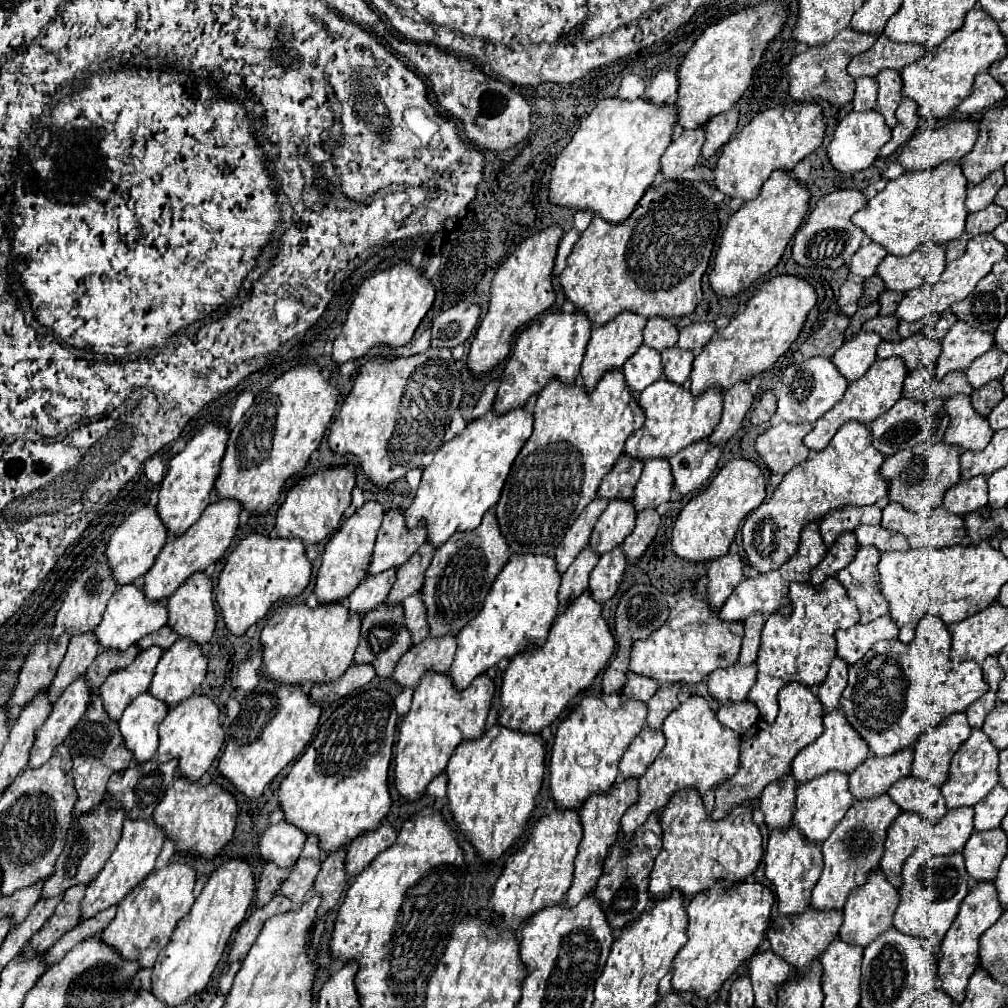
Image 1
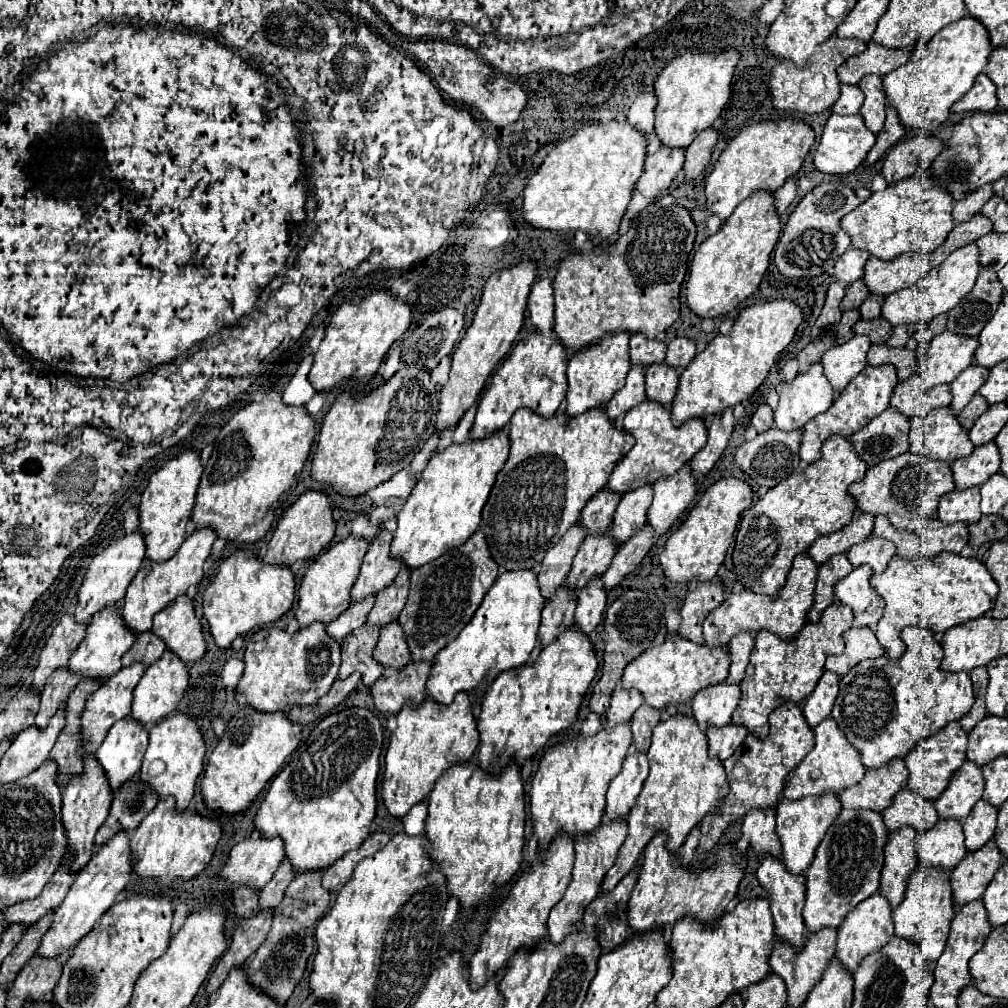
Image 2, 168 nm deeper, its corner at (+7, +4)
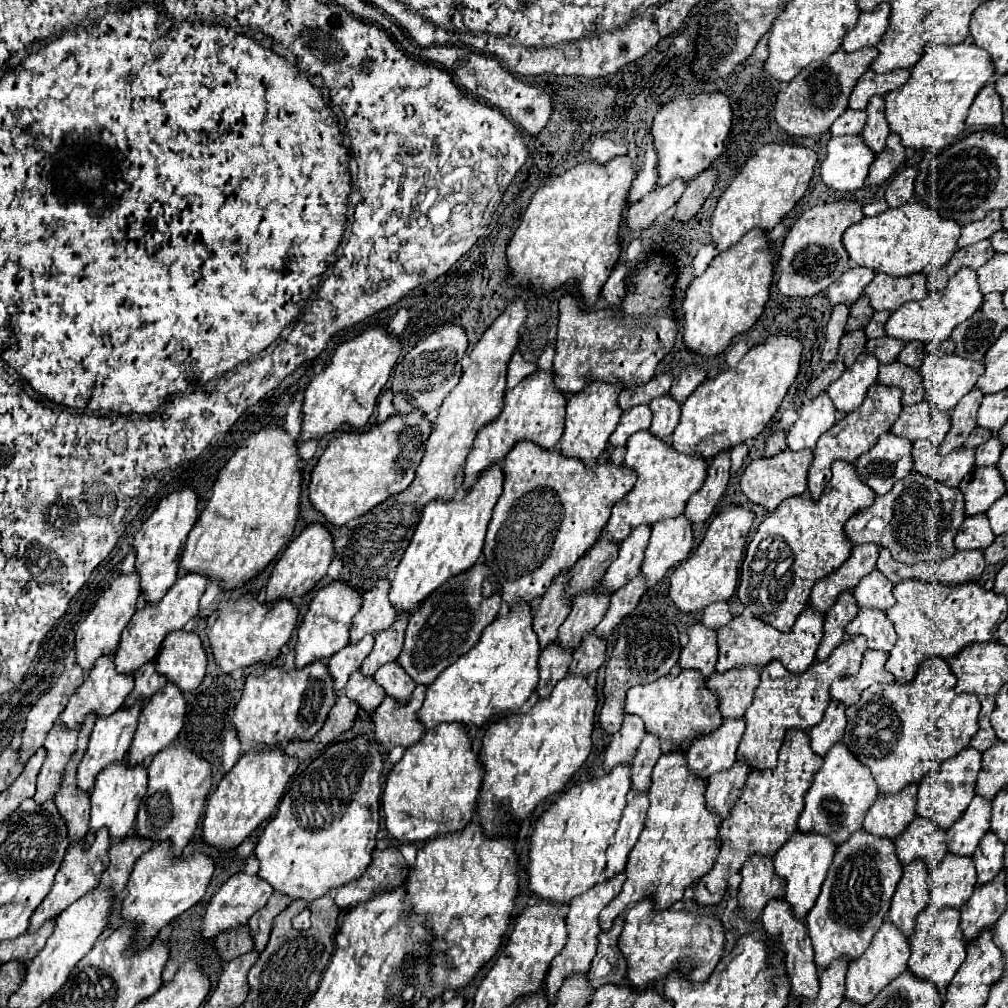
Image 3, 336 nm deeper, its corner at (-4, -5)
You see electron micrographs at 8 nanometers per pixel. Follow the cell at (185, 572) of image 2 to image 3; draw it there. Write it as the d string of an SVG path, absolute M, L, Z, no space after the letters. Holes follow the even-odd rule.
M187 572L181 578L177 578L177 582L169 588L169 592L159 602L141 604L141 608L135 610L131 622L123 630L121 642L117 646L117 652L115 652L117 672L135 672L145 662L155 658L159 654L163 638L173 630L181 630L199 612L199 598L205 592L207 582L209 582L207 576L197 572Z

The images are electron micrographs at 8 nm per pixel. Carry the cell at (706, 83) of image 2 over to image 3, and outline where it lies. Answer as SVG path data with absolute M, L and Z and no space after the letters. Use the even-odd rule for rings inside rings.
M701 92L689 96L677 96L663 104L653 120L653 144L659 154L659 180L663 186L673 178L689 182L693 176L703 172L721 152L723 142L731 128L731 104L723 92Z

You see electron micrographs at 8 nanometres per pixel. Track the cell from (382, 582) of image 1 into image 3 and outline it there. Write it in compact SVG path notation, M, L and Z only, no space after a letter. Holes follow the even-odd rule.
M365 636L363 640L359 640L359 644L349 642L345 648L335 652L335 656L327 660L331 674L335 676L335 690L341 690L347 684L351 672L361 666L371 648L373 648L373 636Z

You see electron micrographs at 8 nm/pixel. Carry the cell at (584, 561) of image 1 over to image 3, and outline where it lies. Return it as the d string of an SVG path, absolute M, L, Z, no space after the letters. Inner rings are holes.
M559 642L551 644L551 648L543 648L541 658L539 658L539 684L537 684L537 694L539 696L549 696L553 686L567 674L571 662L571 652L567 648L559 648Z

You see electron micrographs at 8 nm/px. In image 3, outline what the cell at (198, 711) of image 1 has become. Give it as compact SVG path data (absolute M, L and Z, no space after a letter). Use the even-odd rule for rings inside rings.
M171 744L163 748L163 752L153 756L147 770L149 788L147 798L141 802L137 812L135 832L151 840L171 840L173 852L181 854L197 830L197 822L205 808L205 800L211 792L211 766L193 750L181 744Z

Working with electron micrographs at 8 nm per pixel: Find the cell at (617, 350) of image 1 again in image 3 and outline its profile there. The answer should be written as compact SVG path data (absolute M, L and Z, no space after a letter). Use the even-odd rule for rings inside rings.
M593 380L583 388L583 392L573 394L567 400L567 416L565 416L565 432L561 436L559 448L567 456L577 456L585 464L595 464L601 452L607 448L607 440L613 434L613 430L619 424L619 418L623 410L619 408L619 394L621 394L621 384L615 382L603 382L603 380Z

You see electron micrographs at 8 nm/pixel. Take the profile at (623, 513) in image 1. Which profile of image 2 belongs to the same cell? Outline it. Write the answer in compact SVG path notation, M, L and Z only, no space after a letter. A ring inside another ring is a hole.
M610 531L604 535L604 539L584 539L564 585L572 591L584 589L594 577L602 577L606 573L614 553L616 545L610 539Z

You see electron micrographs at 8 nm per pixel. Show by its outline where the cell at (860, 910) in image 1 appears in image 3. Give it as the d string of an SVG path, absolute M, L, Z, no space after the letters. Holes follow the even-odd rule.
M885 920L879 928L879 934L875 934L875 940L871 940L867 952L859 956L859 960L849 962L847 970L847 990L845 996L849 996L853 1002L867 1004L875 998L875 994L885 988L897 974L901 974L907 968L909 960L909 944L903 932L899 932L895 926L891 926L889 920Z

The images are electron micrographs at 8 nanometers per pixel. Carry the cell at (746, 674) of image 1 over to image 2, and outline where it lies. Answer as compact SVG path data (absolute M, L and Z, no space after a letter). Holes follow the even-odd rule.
M718 683L716 687L708 687L708 691L700 691L700 695L692 699L692 717L702 733L706 733L708 727L724 727L730 723L738 701L740 685L732 687L730 683Z

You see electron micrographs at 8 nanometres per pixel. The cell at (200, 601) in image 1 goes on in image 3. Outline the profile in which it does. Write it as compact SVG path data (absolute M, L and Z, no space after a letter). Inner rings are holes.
M171 632L157 656L157 672L175 682L183 692L195 690L207 670L207 654L195 632Z

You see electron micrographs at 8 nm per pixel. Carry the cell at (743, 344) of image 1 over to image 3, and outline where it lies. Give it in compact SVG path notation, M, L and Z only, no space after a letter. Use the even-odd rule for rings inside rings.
M787 332L771 334L765 342L749 348L735 368L725 368L715 378L707 378L681 406L681 420L673 432L671 444L683 454L701 454L713 458L725 448L755 438L777 412L785 392L799 372L803 344Z

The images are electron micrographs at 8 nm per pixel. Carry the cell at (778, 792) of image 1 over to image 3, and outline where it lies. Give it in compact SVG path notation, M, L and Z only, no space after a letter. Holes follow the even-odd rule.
M751 854L741 870L743 882L739 888L739 904L743 916L755 920L771 898L785 896L785 880L773 870L773 858Z

